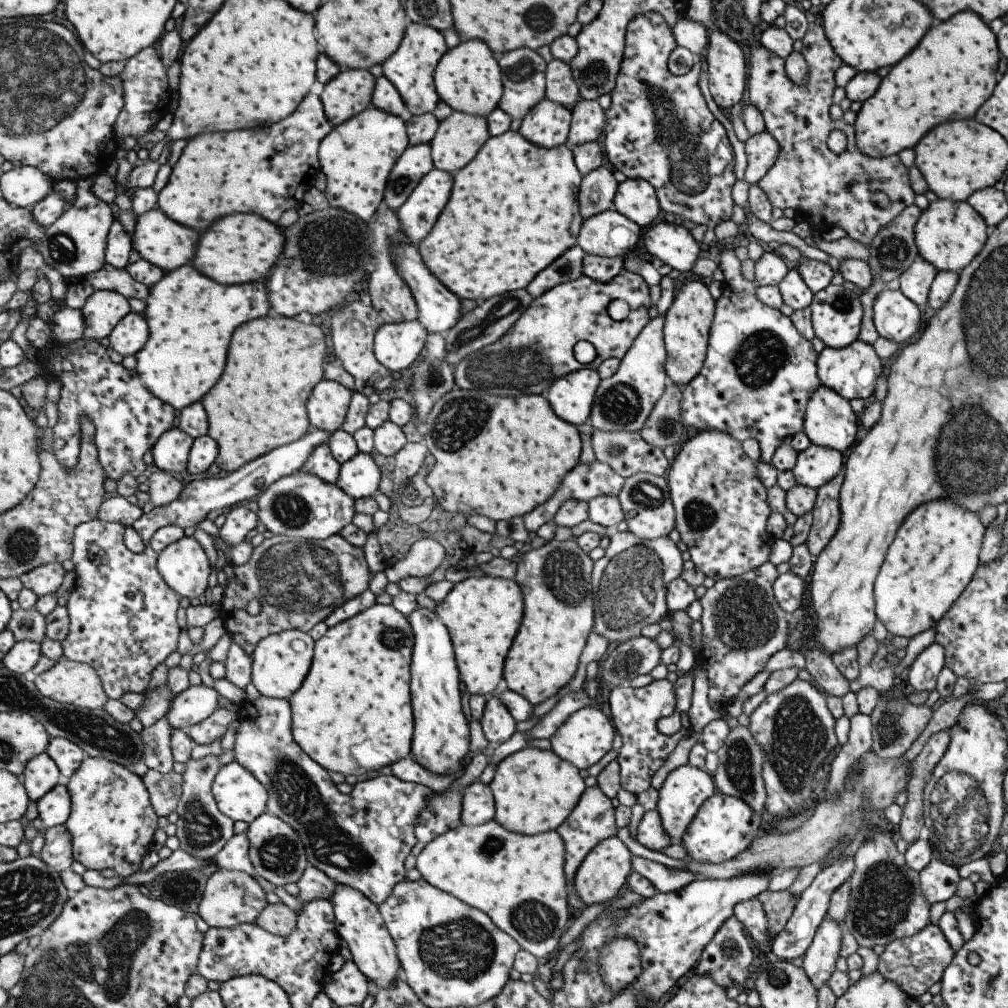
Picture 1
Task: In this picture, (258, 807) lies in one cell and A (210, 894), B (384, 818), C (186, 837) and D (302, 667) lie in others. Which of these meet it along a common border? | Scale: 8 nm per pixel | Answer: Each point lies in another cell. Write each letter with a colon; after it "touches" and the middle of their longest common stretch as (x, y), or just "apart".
A: apart
B: touches (257, 779)
C: touches (217, 799)
D: apart

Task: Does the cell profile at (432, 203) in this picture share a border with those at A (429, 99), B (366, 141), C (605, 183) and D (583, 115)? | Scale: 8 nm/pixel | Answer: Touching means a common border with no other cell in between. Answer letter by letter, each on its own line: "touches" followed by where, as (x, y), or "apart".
A: apart
B: apart
C: apart
D: apart

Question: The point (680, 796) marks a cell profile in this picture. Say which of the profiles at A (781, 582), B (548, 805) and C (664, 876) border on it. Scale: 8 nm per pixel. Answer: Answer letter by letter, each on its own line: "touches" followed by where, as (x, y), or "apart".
A: apart
B: apart
C: apart

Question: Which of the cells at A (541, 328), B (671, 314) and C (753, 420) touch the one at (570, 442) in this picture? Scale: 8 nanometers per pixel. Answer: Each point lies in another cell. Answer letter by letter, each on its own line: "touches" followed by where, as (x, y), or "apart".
A: touches (496, 394)
B: apart
C: apart

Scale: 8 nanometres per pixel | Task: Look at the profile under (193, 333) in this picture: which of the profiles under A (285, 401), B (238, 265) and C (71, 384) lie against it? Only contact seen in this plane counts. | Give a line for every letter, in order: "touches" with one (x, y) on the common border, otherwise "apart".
A: touches (229, 351)
B: touches (219, 281)
C: touches (152, 390)

